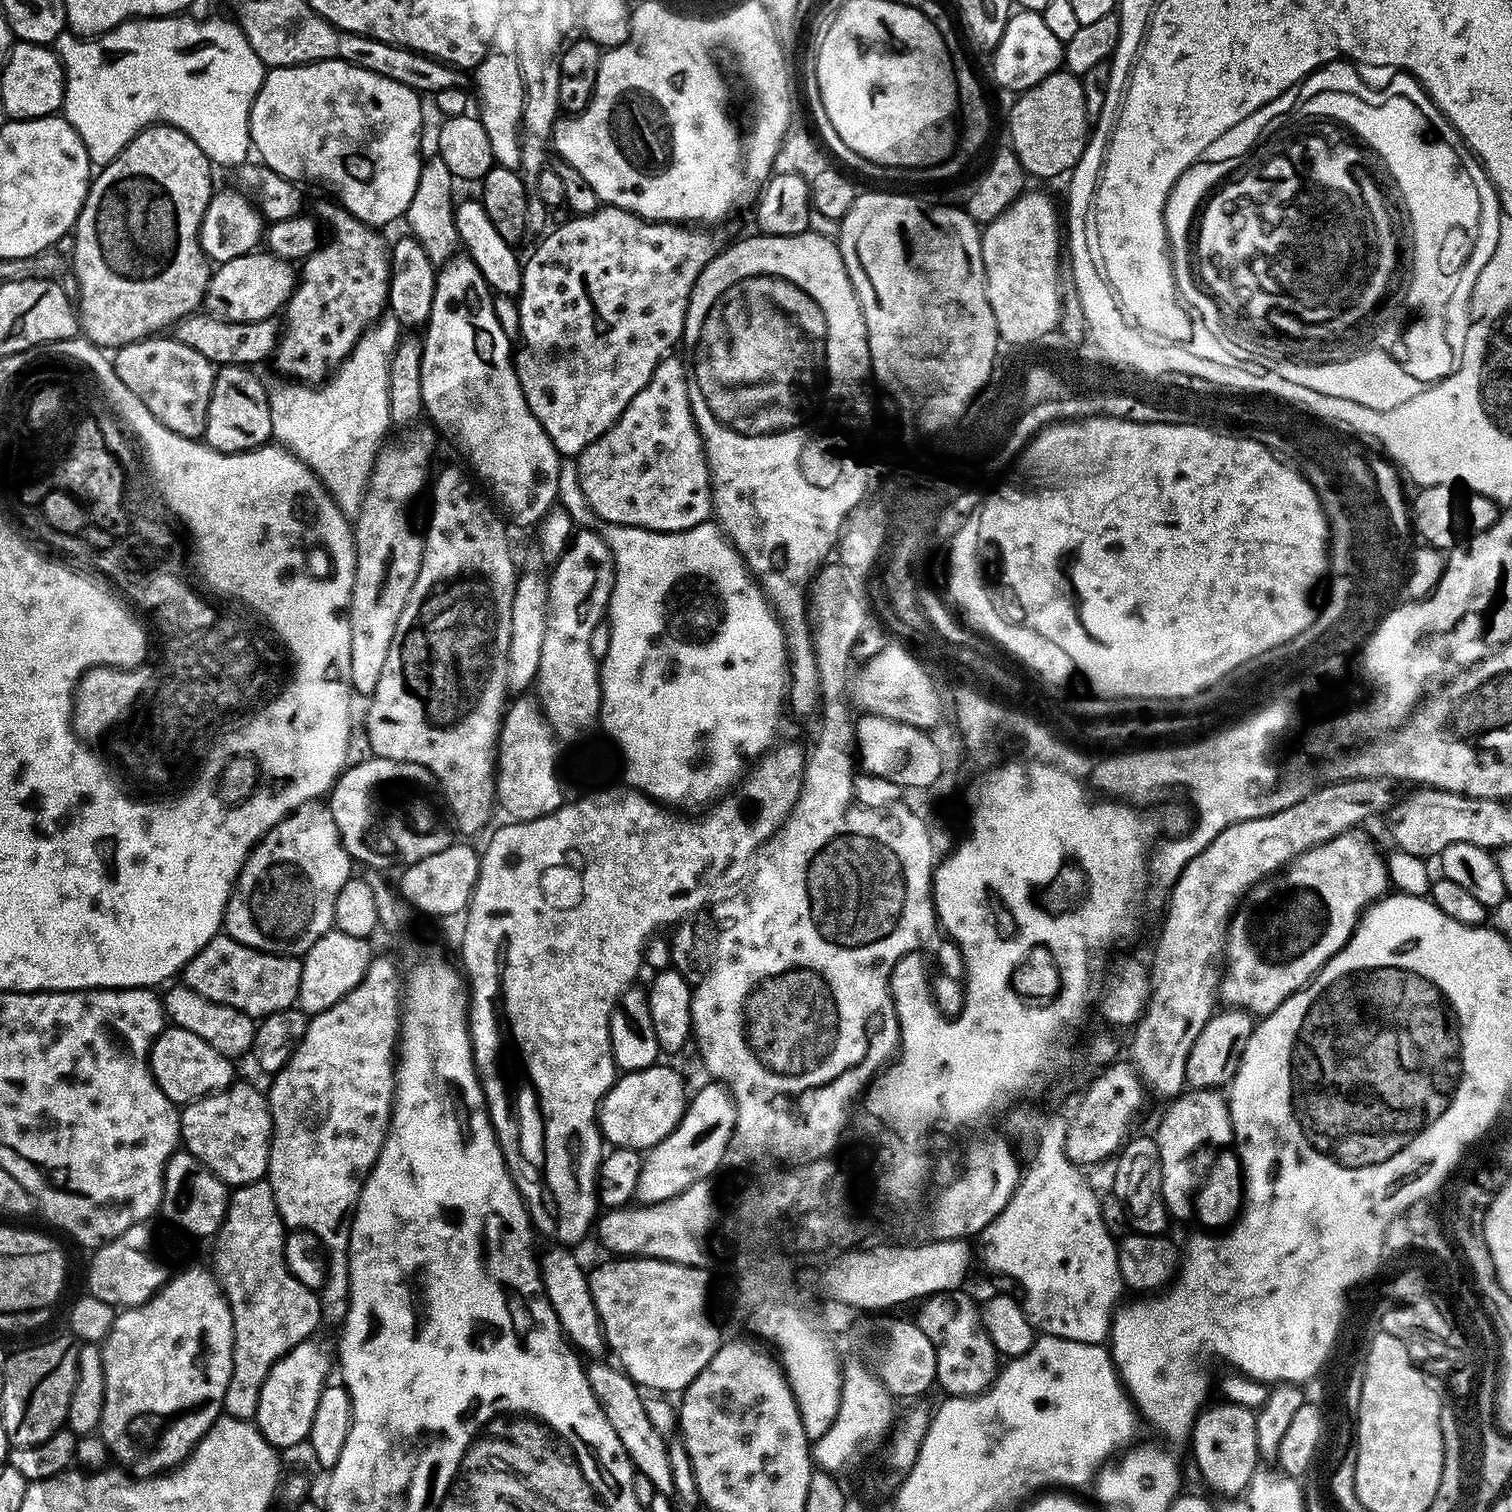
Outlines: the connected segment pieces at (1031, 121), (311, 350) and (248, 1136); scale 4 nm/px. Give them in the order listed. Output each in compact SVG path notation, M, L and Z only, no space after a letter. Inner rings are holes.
M1067 70L1052 72L1015 100L1008 116L1009 141L1025 173L1031 177L1054 178L1073 170L1090 135L1081 79Z
M331 202L332 204L324 204L320 208L319 219L325 224L328 223L328 228L332 231L332 237L328 241L326 239L321 243L318 249L302 260L298 268L298 279L295 281L292 296L289 297L288 303L284 305L282 309L282 331L280 338L276 342L276 348L274 356L276 360L276 368L281 372L281 377L291 378L296 382L303 382L313 386L319 385L321 382L328 379L337 368L340 367L342 361L350 355L354 346L358 342L358 338L371 324L375 324L380 319L382 313L385 311L388 303L388 258L390 255L390 244L386 239L383 240L379 236L377 229L370 224L363 224L358 218L354 218L354 214L350 214L348 211L340 205L338 202Z
M233 1082L221 1092L185 1104L179 1109L183 1147L198 1158L219 1180L229 1186L263 1180L268 1174L268 1151L272 1145L272 1115L268 1098L252 1084Z

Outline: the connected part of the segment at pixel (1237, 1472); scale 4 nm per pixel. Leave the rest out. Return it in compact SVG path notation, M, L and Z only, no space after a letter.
M1221 1402L1205 1407L1192 1426L1190 1445L1192 1456L1196 1459L1196 1468L1200 1476L1216 1492L1239 1494L1246 1490L1252 1481L1252 1475L1258 1470L1256 1463L1262 1457L1258 1450L1258 1434L1256 1433L1256 1412L1246 1406L1229 1402Z

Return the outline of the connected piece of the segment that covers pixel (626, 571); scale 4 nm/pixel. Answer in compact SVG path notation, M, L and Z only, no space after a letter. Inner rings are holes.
M705 522L688 528L684 532L651 532L645 528L631 528L625 524L604 524L602 528L602 535L604 540L610 546L612 551L612 557L616 563L616 581L612 587L612 597L608 603L608 611L606 613L606 619L610 626L610 650L606 650L606 658L599 665L600 669L600 690L602 693L602 728L609 732L614 739L620 743L618 747L619 755L622 757L622 772L626 777L628 775L627 783L631 787L641 791L646 796L652 797L658 802L663 802L668 806L680 806L676 804L685 804L685 809L692 810L695 804L704 804L700 806L708 806L713 802L721 799L725 794L731 793L733 789L739 785L742 777L745 775L746 769L749 767L750 762L755 761L757 758L764 755L777 743L778 737L776 737L776 731L780 728L780 715L783 714L784 708L786 712L786 697L788 695L788 686L790 683L789 677L786 675L786 656L781 649L785 647L784 643L784 629L781 628L779 620L776 619L775 612L770 610L770 605L764 595L763 588L756 583L755 576L748 570L747 564L744 563L744 559L741 558L739 550L732 545L732 541L728 539L724 534L723 528L716 522ZM704 620L720 620L720 625L712 632L712 637L709 640L704 640Z

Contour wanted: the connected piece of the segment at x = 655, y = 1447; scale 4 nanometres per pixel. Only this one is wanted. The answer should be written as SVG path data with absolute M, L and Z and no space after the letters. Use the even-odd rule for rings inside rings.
M592 1362L592 1365L589 1363L586 1368L590 1390L594 1390L594 1398L598 1398L598 1406L602 1406L602 1414L606 1414L610 1426L614 1426L614 1434L618 1434L618 1442L622 1442L626 1454L631 1458L633 1469L639 1475L648 1478L655 1491L665 1494L674 1493L674 1478L671 1476L670 1458L668 1457L669 1441L665 1438L665 1435L660 1434L654 1428L647 1417L644 1406L645 1397L642 1395L641 1389L619 1367L613 1366L611 1363L609 1363L610 1365L598 1363L602 1362Z

